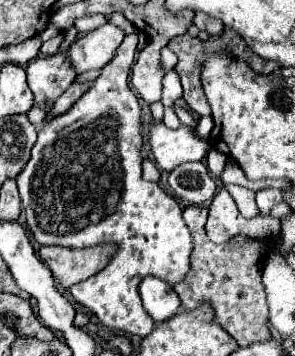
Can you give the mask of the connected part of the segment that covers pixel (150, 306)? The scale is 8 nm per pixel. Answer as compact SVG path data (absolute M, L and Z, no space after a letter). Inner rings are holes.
M145 277L139 285L139 293L145 311L153 317L155 323L173 319L173 315L181 311L181 299L177 299L177 293L157 277Z

